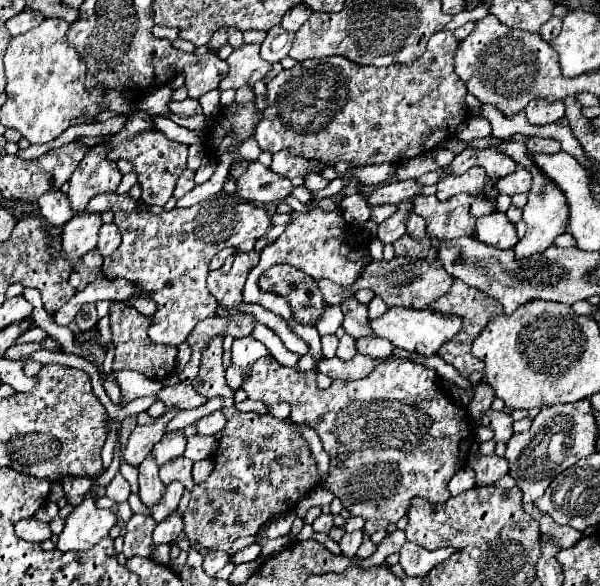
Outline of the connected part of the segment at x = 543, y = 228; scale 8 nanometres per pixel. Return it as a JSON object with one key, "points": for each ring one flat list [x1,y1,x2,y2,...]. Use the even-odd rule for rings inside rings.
{"points":[[504,143,502,149,516,163,528,167,528,171,532,171,532,177,534,177,534,185,530,189,530,197,528,197,528,203,524,207,524,221,526,221,528,229,526,229,526,235,520,239,520,243,514,247,516,259,522,261,522,259,532,257,534,253,546,251,554,243,554,239,566,231,566,223,568,223,568,203,564,199,564,193,552,181,548,181,546,175,540,175,540,171,536,171,536,167,532,167,532,161,528,159,528,151,526,151,526,147,522,143]]}

